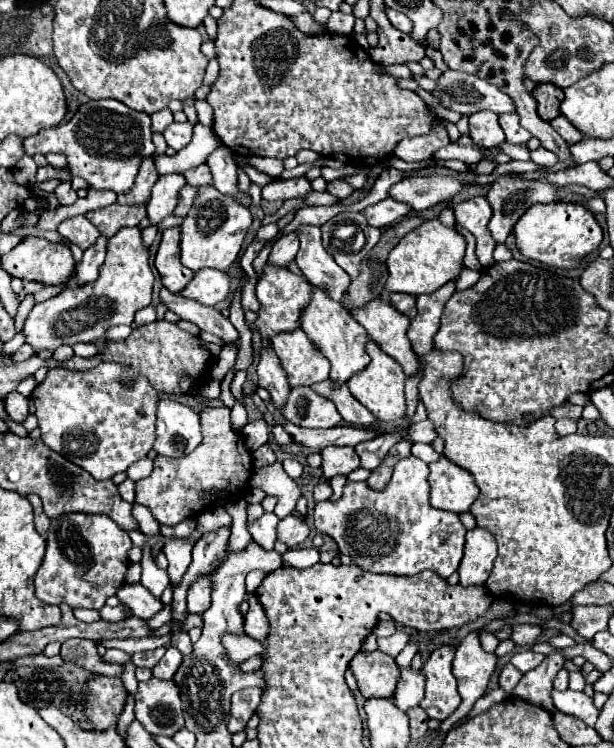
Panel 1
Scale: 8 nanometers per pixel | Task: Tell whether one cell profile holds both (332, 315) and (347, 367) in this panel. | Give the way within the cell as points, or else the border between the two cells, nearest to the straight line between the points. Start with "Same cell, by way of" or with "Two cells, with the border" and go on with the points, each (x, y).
Same cell, by way of (338, 343)

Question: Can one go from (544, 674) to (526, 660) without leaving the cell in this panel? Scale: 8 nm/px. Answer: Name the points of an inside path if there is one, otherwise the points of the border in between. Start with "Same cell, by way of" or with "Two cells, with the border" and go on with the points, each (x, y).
Two cells, with the border (523, 673), (529, 672), (530, 670), (536, 668), (536, 666), (539, 666), (543, 662), (545, 656)

